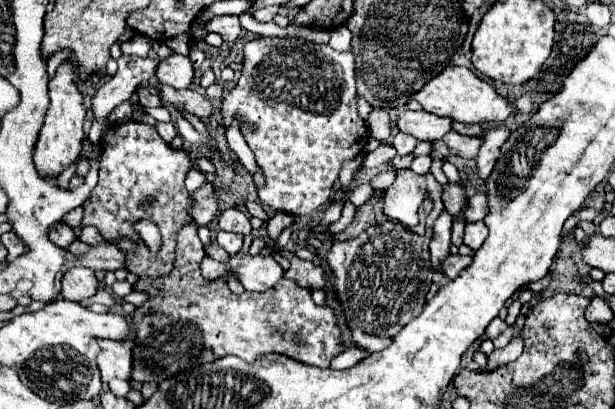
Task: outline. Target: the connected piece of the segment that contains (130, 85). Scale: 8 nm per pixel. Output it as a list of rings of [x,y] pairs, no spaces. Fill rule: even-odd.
[[[157,43],[157,57],[131,57],[131,55],[121,55],[119,63],[119,71],[117,75],[111,77],[105,84],[101,85],[93,97],[93,127],[89,131],[89,139],[93,143],[99,143],[99,139],[103,137],[105,129],[101,125],[107,125],[107,117],[109,113],[123,101],[131,99],[131,95],[137,91],[137,87],[155,77],[157,75],[157,65],[165,59],[165,55],[169,55],[169,47],[165,47],[163,43]]]

